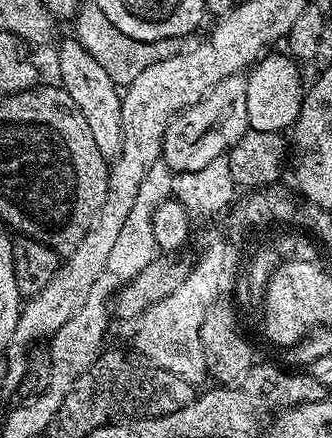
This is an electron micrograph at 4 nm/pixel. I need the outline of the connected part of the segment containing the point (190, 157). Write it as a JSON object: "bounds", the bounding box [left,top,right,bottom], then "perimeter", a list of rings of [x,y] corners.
{"bounds":[161,73,248,172],"perimeter":[[[242,73],[229,76],[221,80],[217,85],[206,94],[197,104],[181,111],[176,118],[165,128],[163,137],[163,153],[161,160],[173,172],[184,170],[200,170],[205,168],[213,160],[224,157],[235,146],[239,140],[248,132],[248,93],[246,92],[247,79]]]}

